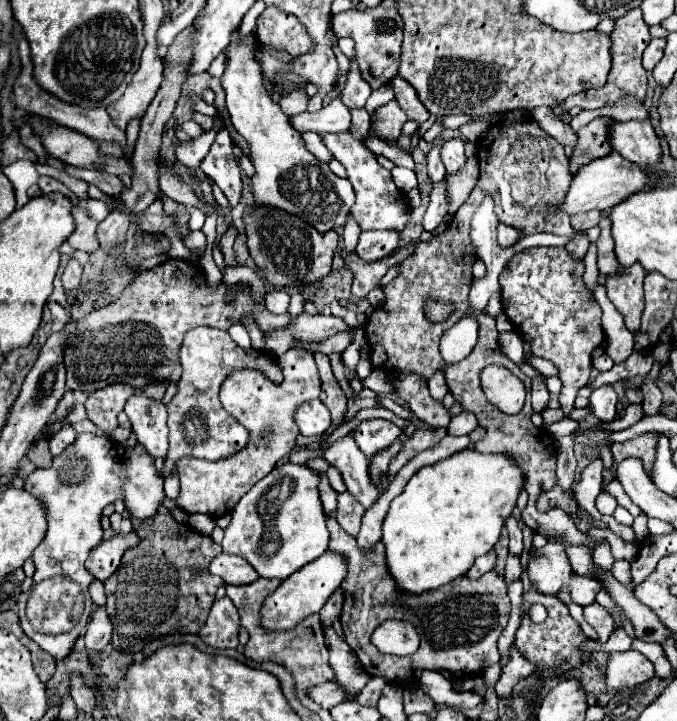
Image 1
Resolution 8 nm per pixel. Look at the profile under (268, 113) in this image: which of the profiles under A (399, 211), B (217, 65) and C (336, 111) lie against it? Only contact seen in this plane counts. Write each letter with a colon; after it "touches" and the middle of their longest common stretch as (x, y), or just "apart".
A: touches (354, 195)
B: touches (225, 63)
C: touches (294, 126)

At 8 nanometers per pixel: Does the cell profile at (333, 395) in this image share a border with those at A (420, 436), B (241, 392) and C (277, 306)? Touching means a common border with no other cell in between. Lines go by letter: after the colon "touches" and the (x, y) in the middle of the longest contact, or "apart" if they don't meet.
A: apart
B: touches (319, 374)
C: apart

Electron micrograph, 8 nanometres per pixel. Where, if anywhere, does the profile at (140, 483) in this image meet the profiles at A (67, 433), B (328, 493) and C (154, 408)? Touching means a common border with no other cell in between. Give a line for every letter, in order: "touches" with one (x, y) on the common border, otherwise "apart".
A: touches (67, 447)
B: apart
C: touches (146, 451)

